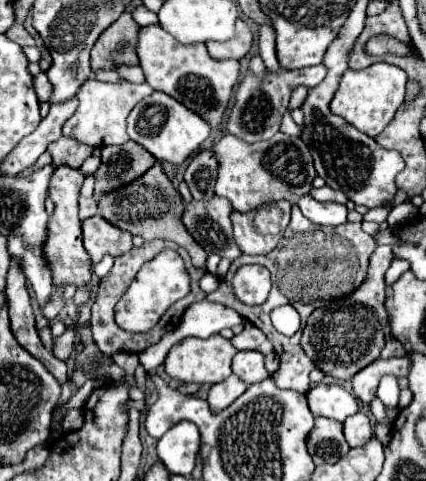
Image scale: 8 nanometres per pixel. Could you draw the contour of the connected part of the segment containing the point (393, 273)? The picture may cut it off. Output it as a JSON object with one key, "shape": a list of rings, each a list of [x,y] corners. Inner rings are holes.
{"shape":[[[395,258],[393,260],[393,264],[389,266],[389,270],[387,270],[387,276],[385,276],[385,282],[387,282],[387,286],[391,286],[403,272],[407,272],[409,270],[409,262],[407,260],[403,260],[403,258]]]}

